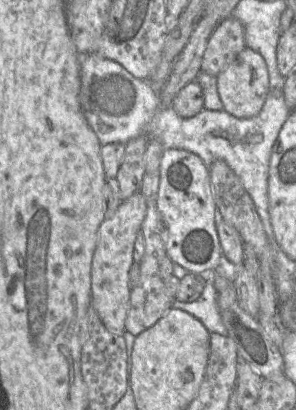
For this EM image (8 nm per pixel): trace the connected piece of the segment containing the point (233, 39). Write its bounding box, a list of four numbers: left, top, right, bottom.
[200,16,246,76]

